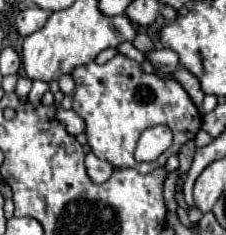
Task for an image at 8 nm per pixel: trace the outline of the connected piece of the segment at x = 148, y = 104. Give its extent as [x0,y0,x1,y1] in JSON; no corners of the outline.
[73,54,201,174]

